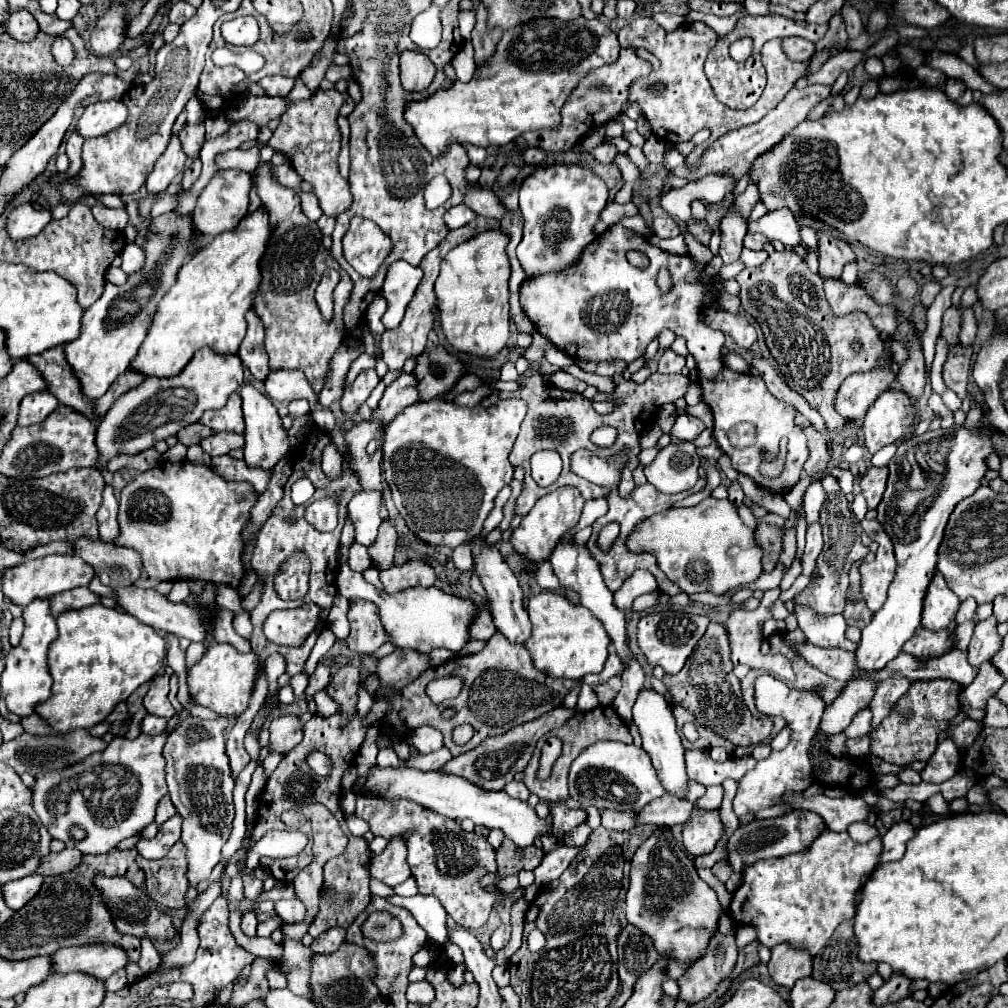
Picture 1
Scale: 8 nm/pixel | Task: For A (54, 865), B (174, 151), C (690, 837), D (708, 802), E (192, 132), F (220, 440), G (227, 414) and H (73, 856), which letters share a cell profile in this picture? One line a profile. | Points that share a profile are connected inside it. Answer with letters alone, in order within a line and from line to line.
A H
B
C
D
E
F
G

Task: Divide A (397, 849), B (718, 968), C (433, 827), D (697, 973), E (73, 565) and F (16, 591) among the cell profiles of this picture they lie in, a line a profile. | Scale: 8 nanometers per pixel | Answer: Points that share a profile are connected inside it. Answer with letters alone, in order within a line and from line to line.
A
B D
C
E F

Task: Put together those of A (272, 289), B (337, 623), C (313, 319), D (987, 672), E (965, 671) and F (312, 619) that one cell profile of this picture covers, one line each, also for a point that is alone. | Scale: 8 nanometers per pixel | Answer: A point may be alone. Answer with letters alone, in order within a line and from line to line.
A C
B
D
E
F

